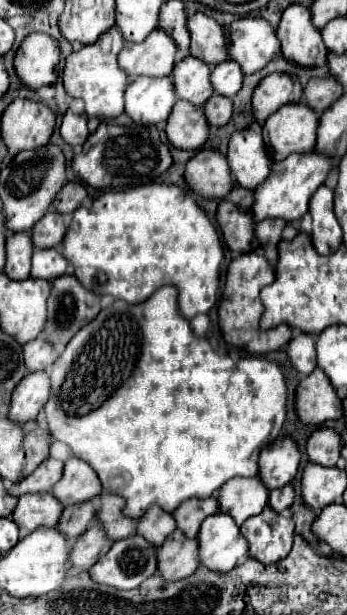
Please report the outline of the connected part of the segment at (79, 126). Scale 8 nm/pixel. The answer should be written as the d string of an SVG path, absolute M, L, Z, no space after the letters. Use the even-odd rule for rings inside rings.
M67 111L63 115L59 133L63 137L63 141L71 147L81 147L83 141L89 137L89 129L87 129L87 119L83 115L75 115L71 111Z

